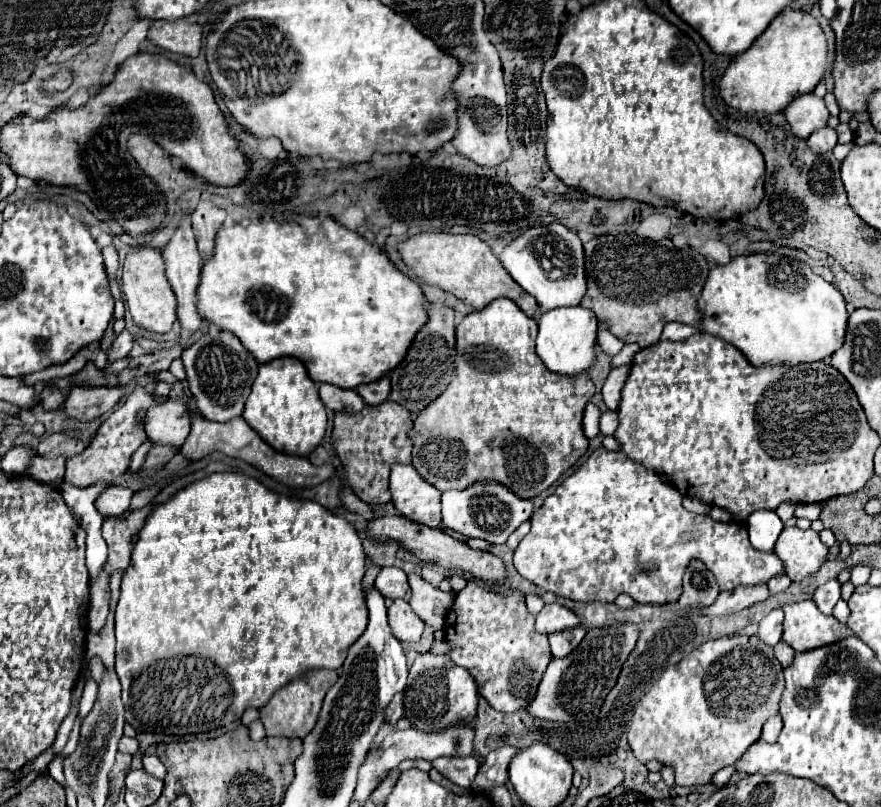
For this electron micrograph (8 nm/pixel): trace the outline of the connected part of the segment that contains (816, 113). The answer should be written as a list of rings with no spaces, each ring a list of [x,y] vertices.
[[[805,94],[785,108],[785,118],[791,124],[791,132],[807,140],[815,130],[827,126],[829,110],[821,98],[815,94]]]

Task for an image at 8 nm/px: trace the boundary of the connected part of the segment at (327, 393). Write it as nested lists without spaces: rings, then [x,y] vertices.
[[[321,384],[319,386],[319,396],[323,400],[323,404],[331,410],[343,410],[343,412],[359,412],[365,402],[361,400],[361,396],[355,390],[345,390],[333,384]]]

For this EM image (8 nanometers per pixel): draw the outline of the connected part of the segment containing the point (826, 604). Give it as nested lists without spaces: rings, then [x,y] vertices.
[[[829,580],[827,584],[823,584],[823,586],[819,586],[817,590],[815,590],[815,596],[813,596],[813,602],[817,604],[817,608],[823,612],[823,614],[827,614],[827,616],[831,616],[831,612],[833,612],[833,606],[839,602],[839,598],[841,598],[841,584],[837,582],[837,580]]]

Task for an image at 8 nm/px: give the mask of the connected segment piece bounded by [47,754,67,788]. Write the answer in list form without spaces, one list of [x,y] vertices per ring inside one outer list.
[[[55,754],[53,760],[51,760],[49,766],[47,766],[49,776],[51,776],[53,780],[57,780],[57,784],[61,784],[63,788],[65,788],[65,776],[63,776],[63,760],[65,760],[65,758],[67,758],[67,756],[63,756],[63,754]]]

